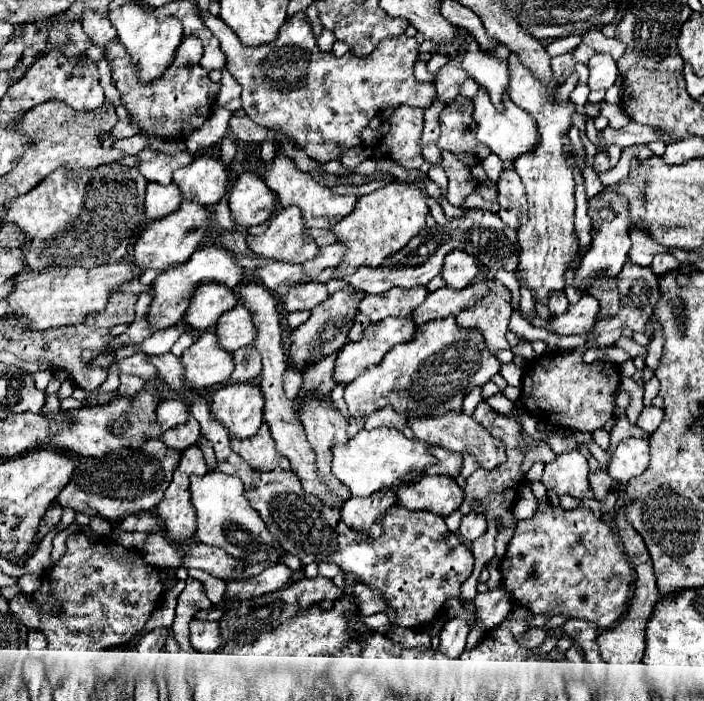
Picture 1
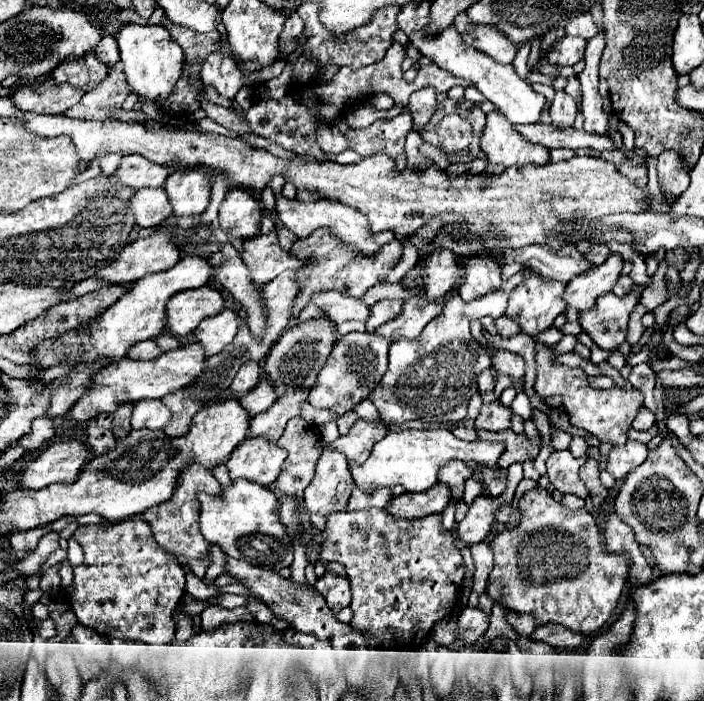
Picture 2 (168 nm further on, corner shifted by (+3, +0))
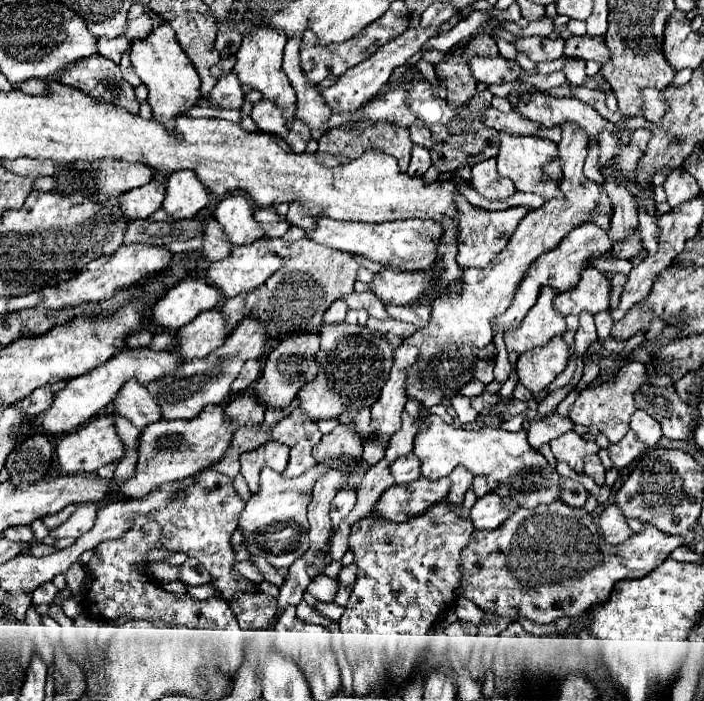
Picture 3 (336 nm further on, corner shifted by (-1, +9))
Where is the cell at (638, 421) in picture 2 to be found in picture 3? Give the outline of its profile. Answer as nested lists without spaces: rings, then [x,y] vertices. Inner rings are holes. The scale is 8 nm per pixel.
[[[636,411],[632,415],[630,421],[630,429],[638,435],[638,439],[642,439],[648,447],[654,447],[658,443],[658,439],[662,437],[660,425],[654,417],[650,417],[646,411]]]

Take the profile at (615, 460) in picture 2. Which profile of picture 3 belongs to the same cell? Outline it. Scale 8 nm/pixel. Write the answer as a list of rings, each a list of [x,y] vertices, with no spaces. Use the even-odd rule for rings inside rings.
[[[628,431],[626,437],[620,443],[610,445],[608,451],[610,451],[614,467],[622,469],[622,467],[628,467],[632,461],[636,461],[638,455],[646,451],[646,445],[632,431]]]

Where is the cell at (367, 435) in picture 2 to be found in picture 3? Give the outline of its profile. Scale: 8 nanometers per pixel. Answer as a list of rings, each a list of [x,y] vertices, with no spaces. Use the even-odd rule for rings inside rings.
[[[338,425],[332,433],[324,435],[312,451],[318,463],[332,459],[354,459],[362,457],[362,437],[354,431],[352,425]]]

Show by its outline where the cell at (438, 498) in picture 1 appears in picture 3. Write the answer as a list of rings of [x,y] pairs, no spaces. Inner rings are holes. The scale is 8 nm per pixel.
[[[424,477],[406,483],[406,485],[392,485],[388,487],[380,501],[374,505],[374,513],[380,513],[380,517],[388,517],[390,521],[402,523],[434,503],[440,503],[446,499],[450,491],[450,479],[438,479],[438,481],[426,481]]]

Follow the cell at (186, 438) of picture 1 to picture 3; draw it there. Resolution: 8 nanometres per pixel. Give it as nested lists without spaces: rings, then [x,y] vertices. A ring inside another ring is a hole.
[[[244,317],[236,327],[234,333],[228,335],[222,347],[210,353],[204,359],[192,359],[182,363],[176,375],[162,377],[148,385],[150,393],[158,399],[162,407],[164,419],[194,419],[206,405],[218,405],[230,395],[230,385],[238,377],[246,359],[258,359],[266,345],[266,331],[264,323],[258,317]]]

